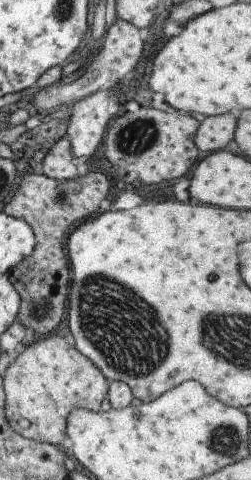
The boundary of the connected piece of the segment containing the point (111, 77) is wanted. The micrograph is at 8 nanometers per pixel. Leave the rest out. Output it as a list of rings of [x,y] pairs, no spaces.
[[[116,18],[113,24],[107,29],[106,37],[104,37],[102,41],[100,51],[96,53],[93,61],[88,64],[82,75],[70,83],[54,82],[53,84],[44,86],[31,96],[32,101],[27,105],[30,108],[36,107],[36,109],[50,109],[51,107],[56,107],[56,105],[68,106],[95,91],[107,89],[123,81],[124,75],[126,75],[126,73],[135,66],[136,61],[138,61],[140,51],[142,51],[142,41],[138,36],[138,28]]]

